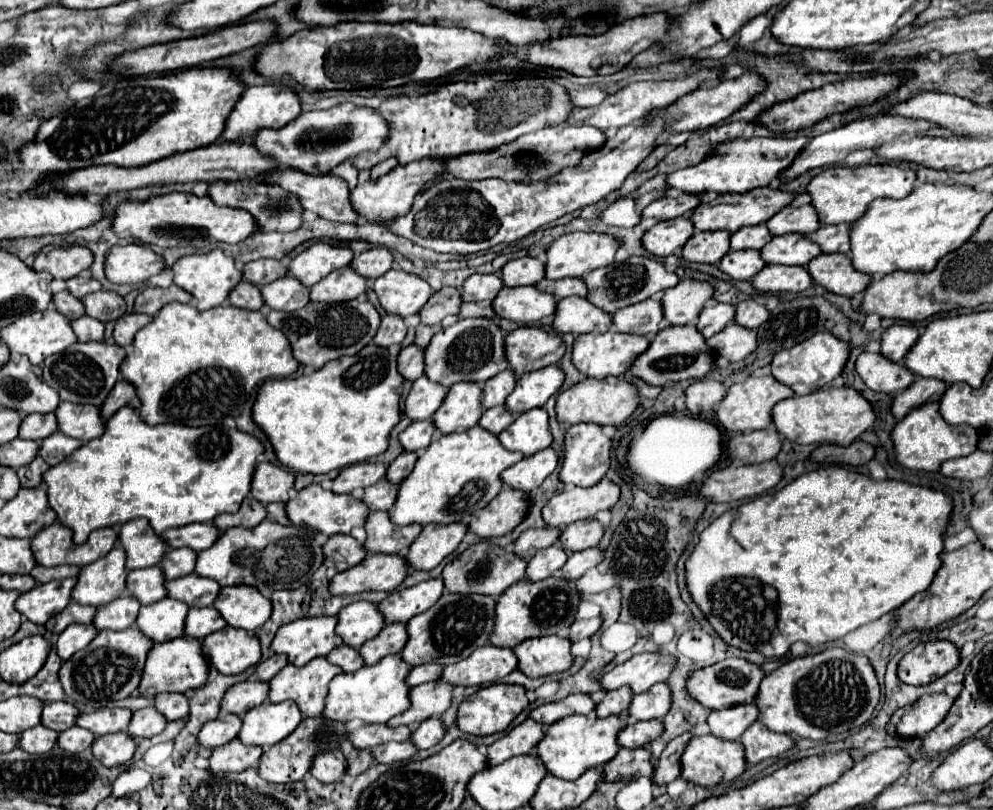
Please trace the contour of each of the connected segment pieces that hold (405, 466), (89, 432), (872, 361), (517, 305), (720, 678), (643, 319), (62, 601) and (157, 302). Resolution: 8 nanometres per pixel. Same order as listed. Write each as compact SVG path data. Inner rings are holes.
M403 451L387 469L387 477L389 481L393 483L401 483L405 481L405 477L409 477L409 473L413 471L413 465L417 461L417 453L409 453L409 451Z
M63 401L57 411L57 421L59 421L59 431L81 439L81 441L91 441L105 433L105 421L101 421L99 407L93 405L73 405Z
M863 351L857 357L855 369L867 387L881 393L903 391L915 381L915 373L911 369L905 369L903 363L887 361L887 357L881 357L881 353Z
M503 287L493 301L493 309L499 317L531 325L545 317L553 317L557 299L541 293L537 287Z
M733 657L733 659L725 659L725 661L719 661L715 665L695 671L687 679L687 689L689 689L691 697L697 699L701 705L705 705L709 709L727 709L727 707L733 707L739 703L753 703L763 677L765 677L765 673L759 665Z
M649 299L637 305L629 305L629 309L619 309L613 315L613 325L621 333L639 333L639 335L655 337L661 319L663 319L661 301Z
M61 579L61 581L49 581L43 585L37 585L35 589L23 593L17 599L17 611L25 615L33 623L47 623L53 615L61 613L65 605L71 603L71 593L75 587L77 579Z
M171 285L171 287L147 287L143 289L137 299L135 299L135 311L137 313L147 313L147 315L157 315L167 303L191 303L193 297L189 297L189 293L185 293L185 289Z

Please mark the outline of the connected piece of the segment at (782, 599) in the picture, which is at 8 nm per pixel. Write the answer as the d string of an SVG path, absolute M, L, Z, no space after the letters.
M821 467L811 473L803 473L793 483L785 485L783 489L775 493L765 493L761 497L755 497L735 509L729 509L721 517L717 517L699 537L699 543L695 545L693 553L689 555L685 569L687 569L687 587L693 597L693 601L701 607L713 629L733 647L745 649L745 651L759 651L765 657L781 657L787 653L787 649L795 641L805 641L811 645L841 639L847 633L855 631L861 625L867 625L881 615L901 607L905 601L909 601L913 595L925 591L935 573L941 567L941 553L943 553L943 537L947 533L947 527L951 525L951 513L953 513L953 499L937 489L911 485L907 481L875 481L873 477L849 471L845 467Z

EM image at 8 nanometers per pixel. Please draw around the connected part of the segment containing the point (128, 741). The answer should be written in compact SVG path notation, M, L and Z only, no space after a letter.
M109 733L109 737L97 737L93 743L93 755L105 767L125 765L133 759L137 749L137 741L129 737L129 733Z

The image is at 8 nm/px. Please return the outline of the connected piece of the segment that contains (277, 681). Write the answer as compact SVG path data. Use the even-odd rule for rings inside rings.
M315 657L303 667L287 665L269 681L269 699L281 703L291 699L299 705L303 717L317 717L325 709L327 685L341 673L337 665L329 665L325 657Z

